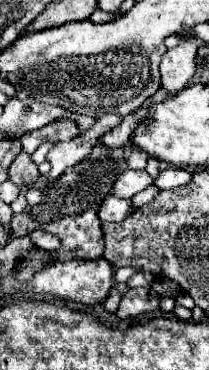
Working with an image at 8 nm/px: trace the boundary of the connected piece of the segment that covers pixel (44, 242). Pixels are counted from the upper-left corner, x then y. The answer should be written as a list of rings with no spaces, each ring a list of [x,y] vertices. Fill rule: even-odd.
[[[35,230],[35,232],[31,232],[29,236],[31,236],[33,244],[39,246],[39,248],[43,248],[43,250],[53,252],[53,250],[59,248],[59,238],[53,236],[53,234],[47,234],[47,232],[41,232],[41,230]]]

